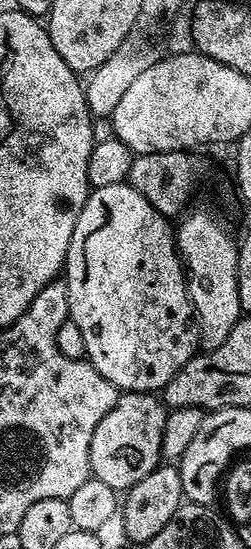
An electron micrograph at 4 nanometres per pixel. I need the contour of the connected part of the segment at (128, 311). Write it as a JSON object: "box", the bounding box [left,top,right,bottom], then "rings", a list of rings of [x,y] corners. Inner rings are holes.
{"box":[65,181,199,392],"rings":[[[124,181],[94,188],[88,194],[85,205],[81,209],[81,217],[77,217],[77,225],[73,229],[73,241],[69,241],[69,253],[65,264],[65,282],[67,284],[68,316],[81,329],[81,337],[85,337],[86,358],[95,366],[97,373],[105,377],[120,392],[158,392],[167,386],[168,381],[184,367],[196,354],[199,342],[197,320],[191,309],[191,299],[187,295],[187,280],[181,256],[177,250],[177,239],[170,227],[168,216],[160,213],[156,204],[150,203],[136,187]]]}

